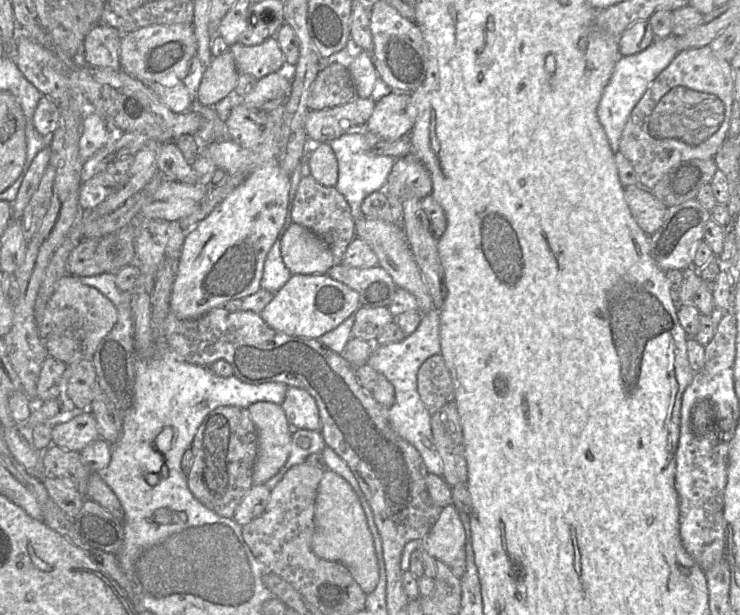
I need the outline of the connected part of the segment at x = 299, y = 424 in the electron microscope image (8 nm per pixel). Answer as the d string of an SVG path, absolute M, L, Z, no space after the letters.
M288 386L281 404L288 423L298 429L321 431L321 420L315 399L305 390Z

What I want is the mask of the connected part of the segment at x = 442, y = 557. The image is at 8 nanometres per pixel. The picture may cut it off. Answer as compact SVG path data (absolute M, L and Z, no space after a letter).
M453 504L441 508L441 512L427 536L422 540L423 548L436 560L447 564L460 579L466 571L466 535L464 525Z

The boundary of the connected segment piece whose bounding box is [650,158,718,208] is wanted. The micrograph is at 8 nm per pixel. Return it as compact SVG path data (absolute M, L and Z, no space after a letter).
M713 158L691 159L674 165L650 190L667 208L682 204L696 198L699 189L711 183L718 167Z

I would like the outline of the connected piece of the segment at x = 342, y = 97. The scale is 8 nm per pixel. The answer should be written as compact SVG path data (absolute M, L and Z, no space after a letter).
M337 60L325 62L312 84L308 108L331 108L348 103L356 97L356 89L347 64Z

